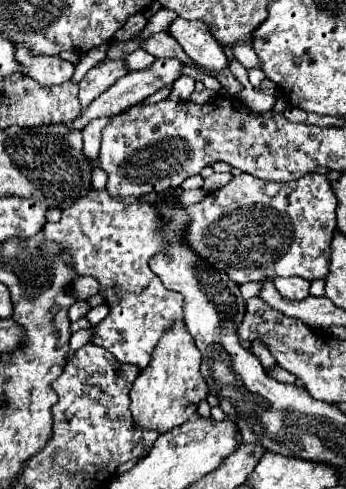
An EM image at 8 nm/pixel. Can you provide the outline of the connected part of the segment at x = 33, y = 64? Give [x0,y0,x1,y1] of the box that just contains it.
[16,47,74,85]

